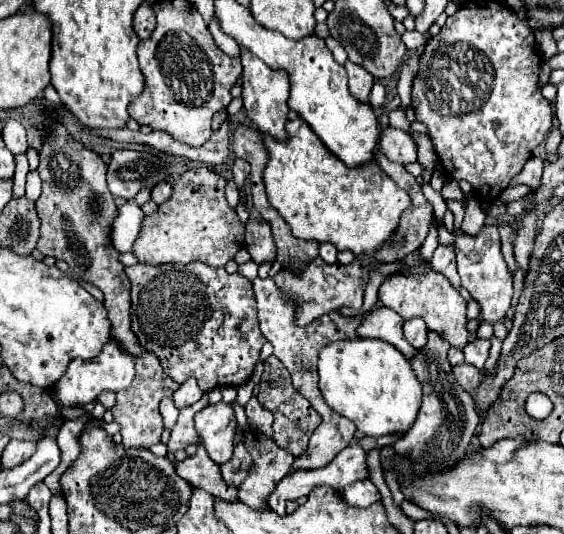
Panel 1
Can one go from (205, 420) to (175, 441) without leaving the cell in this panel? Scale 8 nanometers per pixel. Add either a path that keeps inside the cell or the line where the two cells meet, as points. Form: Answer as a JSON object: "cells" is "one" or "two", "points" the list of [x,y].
{"cells":"two","points":[[199,442],[200,437],[198,437],[198,434],[194,429],[194,417],[197,412],[204,410],[210,403]]}

